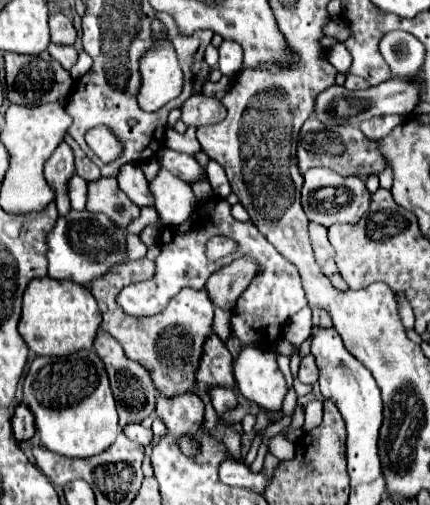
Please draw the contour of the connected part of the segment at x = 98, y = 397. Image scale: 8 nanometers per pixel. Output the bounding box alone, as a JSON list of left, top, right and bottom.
[23,350,119,458]

